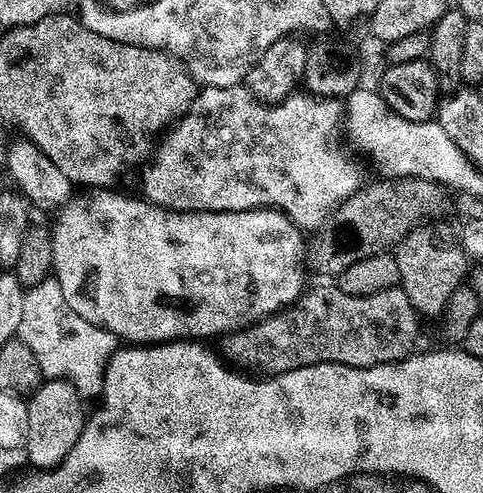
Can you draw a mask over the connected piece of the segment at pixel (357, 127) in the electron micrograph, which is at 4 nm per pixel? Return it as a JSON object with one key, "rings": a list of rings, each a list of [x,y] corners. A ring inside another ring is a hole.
{"rings":[[[376,90],[351,92],[343,107],[343,123],[349,126],[350,137],[362,139],[364,149],[373,154],[373,165],[382,178],[417,177],[449,187],[453,179],[461,175],[461,158],[465,155],[451,137],[447,137],[440,123],[416,123],[399,117]]]}

